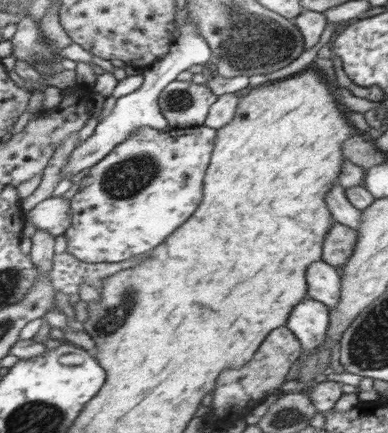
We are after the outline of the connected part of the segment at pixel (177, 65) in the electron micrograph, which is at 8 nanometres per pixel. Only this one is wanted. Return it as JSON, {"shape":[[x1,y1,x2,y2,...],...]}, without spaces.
{"shape":[[185,18,185,24,178,29,178,36,172,50,169,50,169,55,165,54,159,62,153,62,149,67,140,70,142,74,141,85,122,97,116,98,111,113,99,121,93,129,93,134,81,141,79,145,71,151,69,158,66,160,60,170,60,180,66,176,73,176,80,170,85,170,99,162,110,150,115,148,115,145,123,139,129,138,138,128,149,127,155,130,168,129,167,121,161,115,158,108,158,94,169,84,175,80,175,76,183,70,187,70,195,64,212,65,213,54,205,44,203,36,197,34,196,24,191,22,191,18]]}

